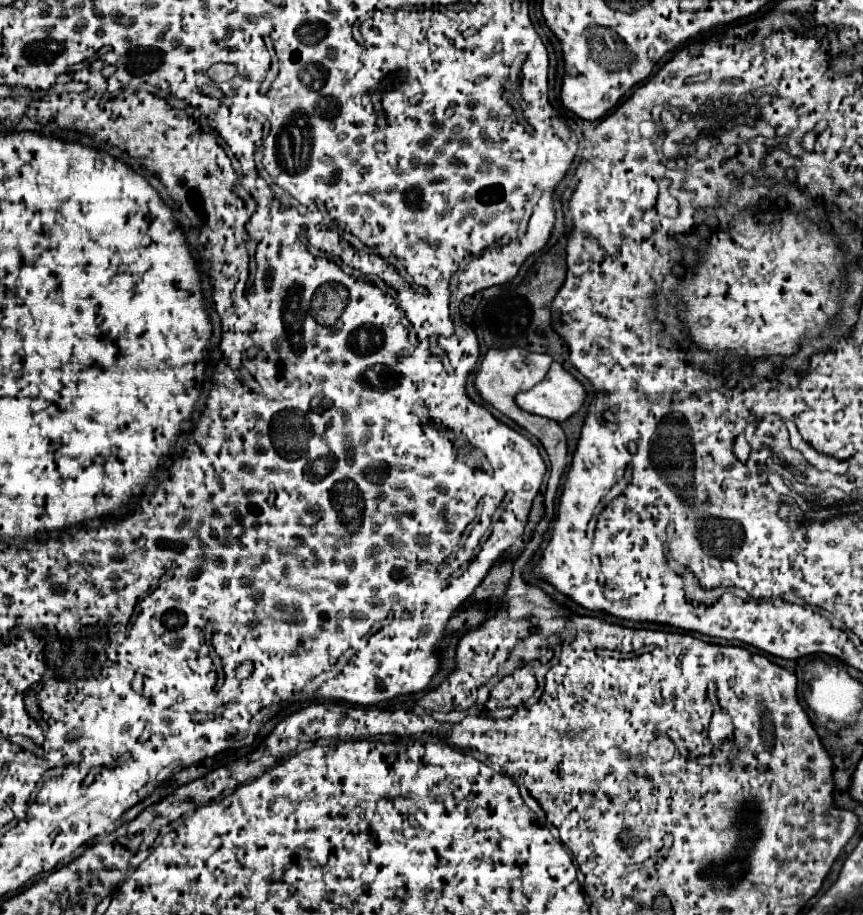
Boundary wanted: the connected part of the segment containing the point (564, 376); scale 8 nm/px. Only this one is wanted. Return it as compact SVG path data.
M552 362L540 384L516 394L516 404L530 414L564 422L584 404L584 396L582 384L560 364Z

